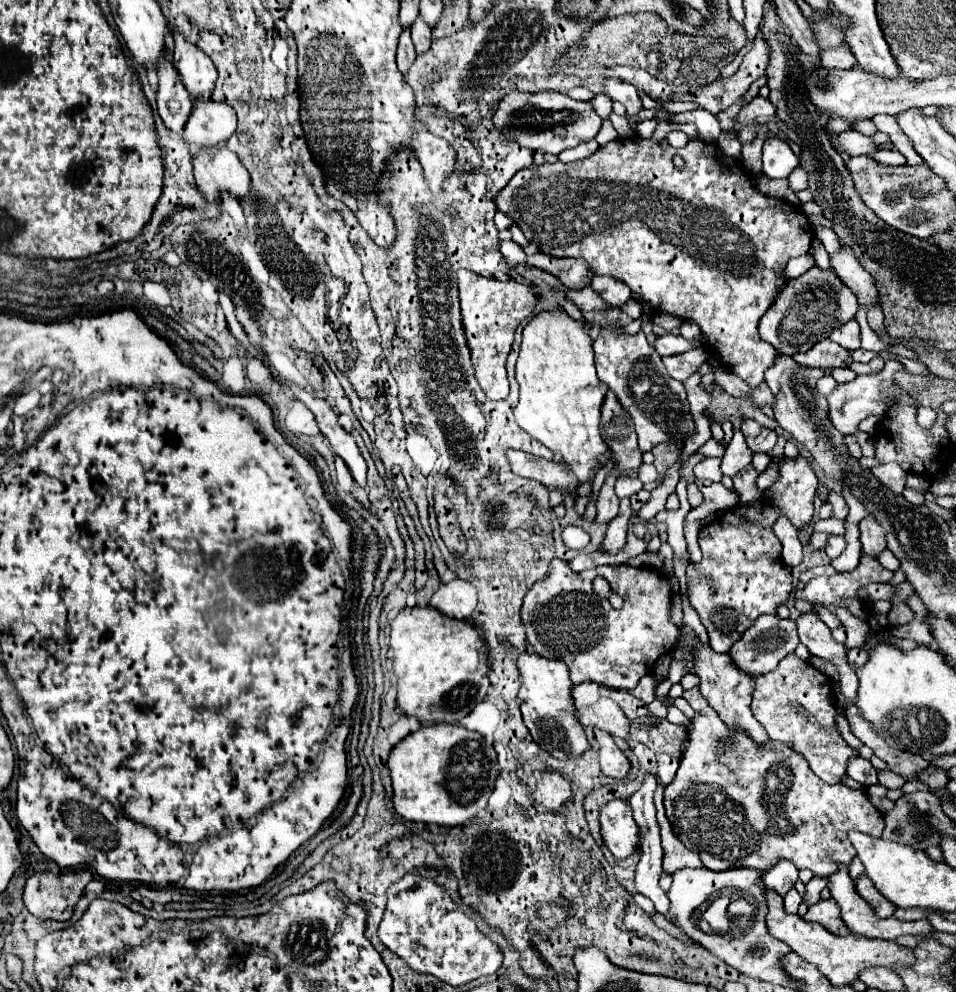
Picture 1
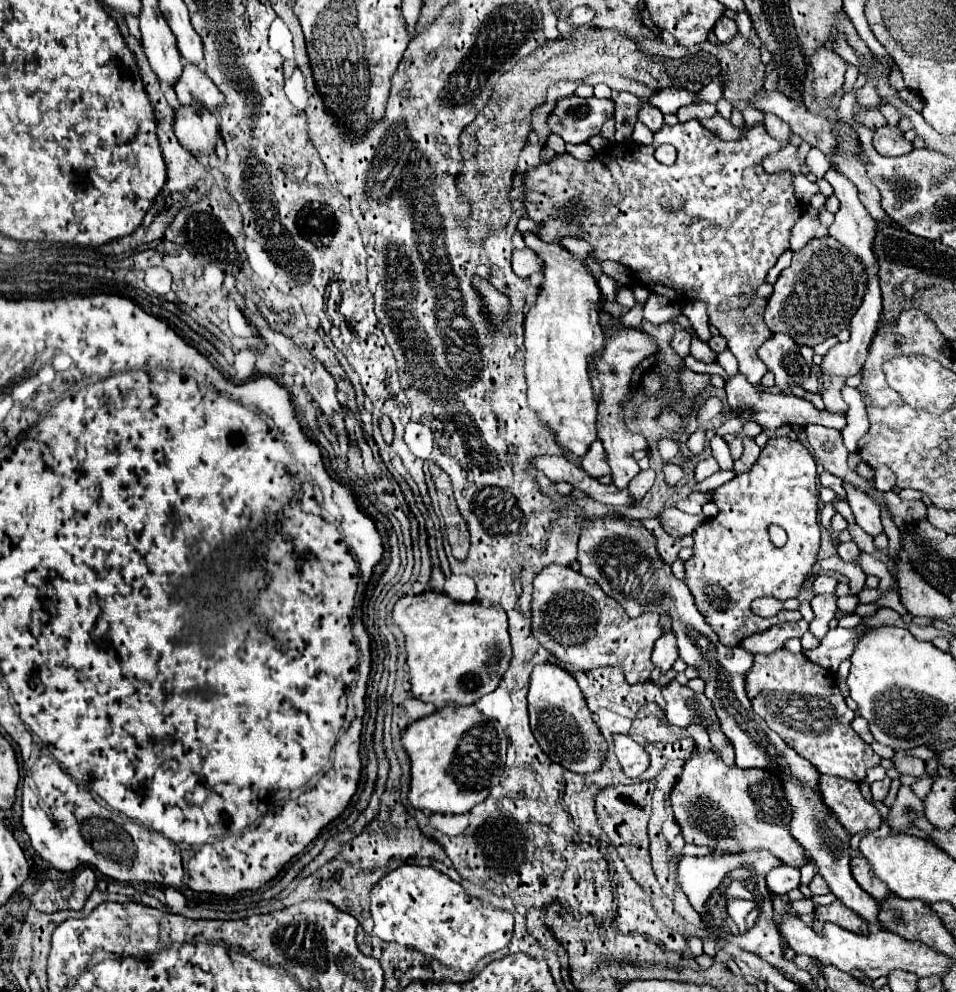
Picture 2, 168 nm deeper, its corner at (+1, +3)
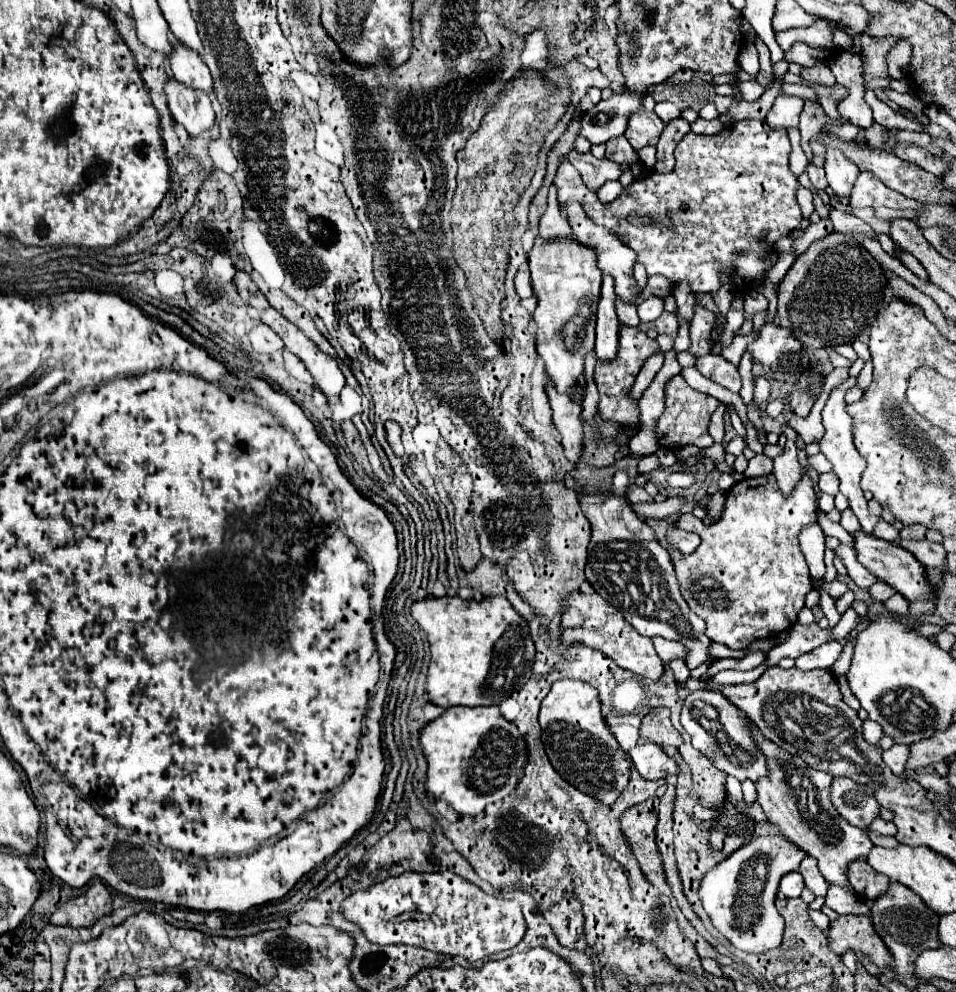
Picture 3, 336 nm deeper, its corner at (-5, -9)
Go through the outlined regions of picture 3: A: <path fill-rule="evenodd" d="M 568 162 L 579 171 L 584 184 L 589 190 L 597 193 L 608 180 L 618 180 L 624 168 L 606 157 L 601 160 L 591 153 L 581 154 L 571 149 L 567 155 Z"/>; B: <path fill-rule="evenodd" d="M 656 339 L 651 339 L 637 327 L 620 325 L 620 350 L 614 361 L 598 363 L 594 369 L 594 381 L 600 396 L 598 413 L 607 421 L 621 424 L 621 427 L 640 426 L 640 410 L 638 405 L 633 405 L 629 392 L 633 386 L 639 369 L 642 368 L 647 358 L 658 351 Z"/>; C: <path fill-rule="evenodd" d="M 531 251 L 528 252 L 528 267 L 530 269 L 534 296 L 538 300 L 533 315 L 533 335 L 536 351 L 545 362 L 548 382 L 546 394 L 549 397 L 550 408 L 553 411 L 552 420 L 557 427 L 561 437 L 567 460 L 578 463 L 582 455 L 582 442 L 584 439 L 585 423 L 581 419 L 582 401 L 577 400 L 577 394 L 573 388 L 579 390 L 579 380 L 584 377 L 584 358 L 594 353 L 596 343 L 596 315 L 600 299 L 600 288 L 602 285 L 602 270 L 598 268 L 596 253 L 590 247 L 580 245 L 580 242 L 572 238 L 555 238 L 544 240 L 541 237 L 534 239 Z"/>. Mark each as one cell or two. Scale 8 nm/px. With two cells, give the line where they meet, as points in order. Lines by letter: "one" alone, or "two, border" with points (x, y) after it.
A: one
B: one
C: two, border (548, 381), (558, 392), (566, 393), (576, 400)

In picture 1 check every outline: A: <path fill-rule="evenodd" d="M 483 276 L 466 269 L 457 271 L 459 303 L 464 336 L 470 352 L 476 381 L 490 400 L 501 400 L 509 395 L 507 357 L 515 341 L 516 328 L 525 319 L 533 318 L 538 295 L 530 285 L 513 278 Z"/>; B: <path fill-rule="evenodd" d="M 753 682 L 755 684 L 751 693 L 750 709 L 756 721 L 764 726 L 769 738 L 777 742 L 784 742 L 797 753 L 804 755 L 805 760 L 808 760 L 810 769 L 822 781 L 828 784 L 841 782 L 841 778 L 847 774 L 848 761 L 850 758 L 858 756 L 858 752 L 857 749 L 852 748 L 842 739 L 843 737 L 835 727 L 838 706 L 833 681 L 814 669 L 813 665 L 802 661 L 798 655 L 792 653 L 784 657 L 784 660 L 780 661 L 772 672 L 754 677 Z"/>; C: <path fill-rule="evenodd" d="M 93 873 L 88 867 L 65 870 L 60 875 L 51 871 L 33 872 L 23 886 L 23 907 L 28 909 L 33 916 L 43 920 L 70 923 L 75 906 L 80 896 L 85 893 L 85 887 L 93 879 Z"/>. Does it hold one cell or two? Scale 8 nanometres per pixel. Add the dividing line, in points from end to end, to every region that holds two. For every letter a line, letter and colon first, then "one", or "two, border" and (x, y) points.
A: one
B: one
C: one

